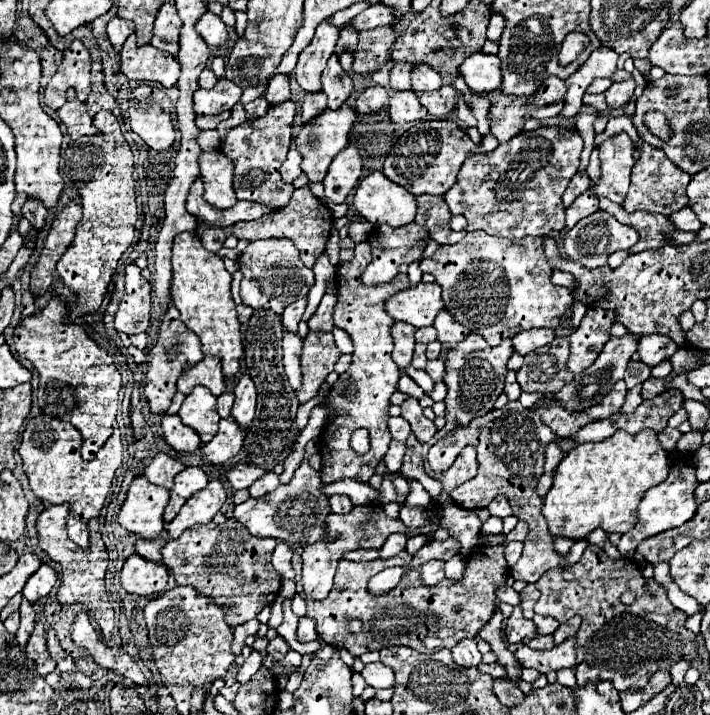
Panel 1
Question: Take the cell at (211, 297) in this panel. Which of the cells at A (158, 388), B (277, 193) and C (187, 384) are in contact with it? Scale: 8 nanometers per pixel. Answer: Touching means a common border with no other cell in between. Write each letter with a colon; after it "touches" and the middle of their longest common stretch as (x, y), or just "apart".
A: touches (188, 327)
B: apart
C: touches (220, 362)

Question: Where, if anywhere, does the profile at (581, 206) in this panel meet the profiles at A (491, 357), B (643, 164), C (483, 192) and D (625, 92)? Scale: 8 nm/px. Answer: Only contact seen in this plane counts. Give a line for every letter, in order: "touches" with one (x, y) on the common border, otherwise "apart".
A: apart
B: apart
C: touches (564, 218)
D: apart

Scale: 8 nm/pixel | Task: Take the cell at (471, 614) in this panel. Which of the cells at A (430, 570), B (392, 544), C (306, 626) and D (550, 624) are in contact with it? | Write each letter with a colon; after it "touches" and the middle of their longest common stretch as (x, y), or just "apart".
A: touches (428, 584)
B: touches (392, 556)
C: touches (315, 625)
D: apart

